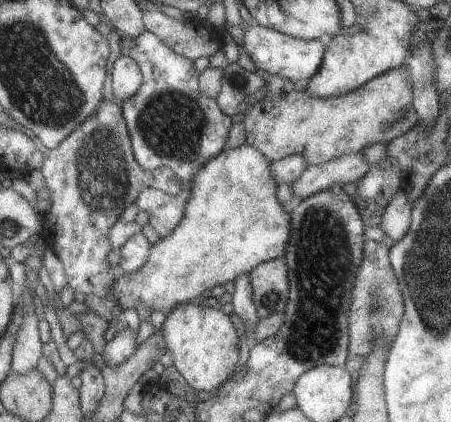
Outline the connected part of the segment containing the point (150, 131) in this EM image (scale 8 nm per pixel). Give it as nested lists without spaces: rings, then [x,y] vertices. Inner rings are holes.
[[[142,30],[136,37],[118,34],[120,53],[136,62],[142,78],[136,93],[120,103],[134,159],[148,171],[161,167],[170,169],[180,183],[175,196],[156,188],[141,189],[136,196],[135,204],[149,215],[149,224],[161,238],[170,234],[180,221],[192,176],[208,158],[226,147],[230,117],[220,111],[215,98],[200,93],[199,73],[192,67],[193,61],[174,53],[149,31]]]

